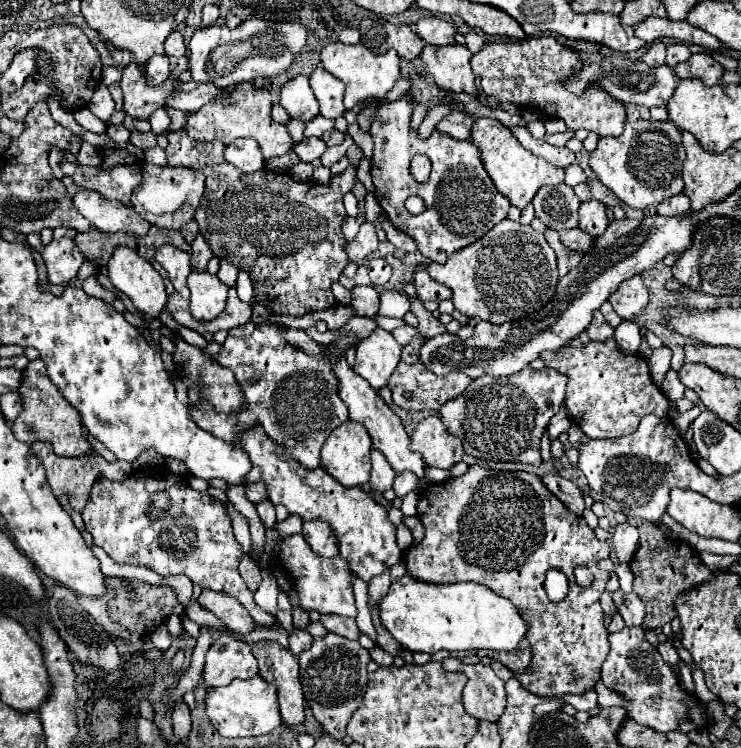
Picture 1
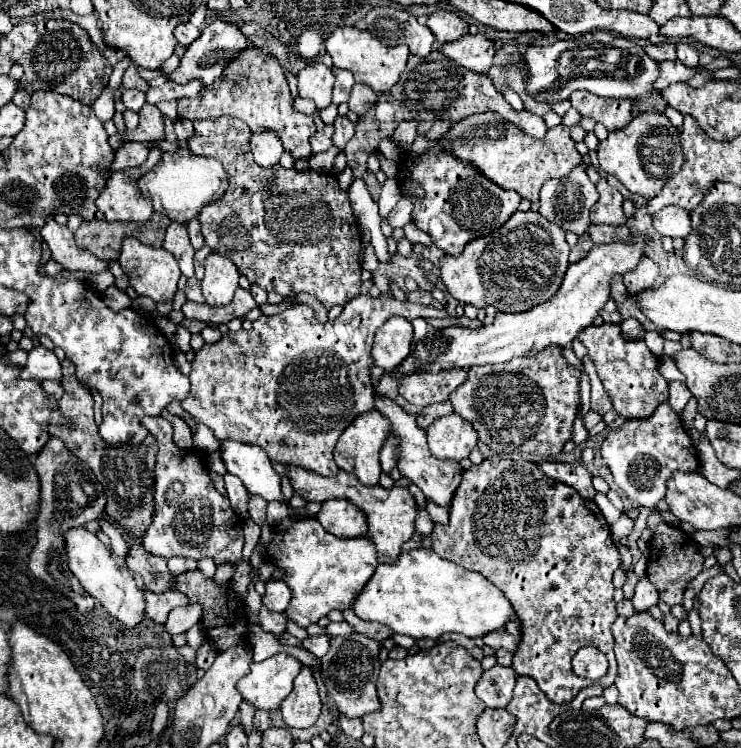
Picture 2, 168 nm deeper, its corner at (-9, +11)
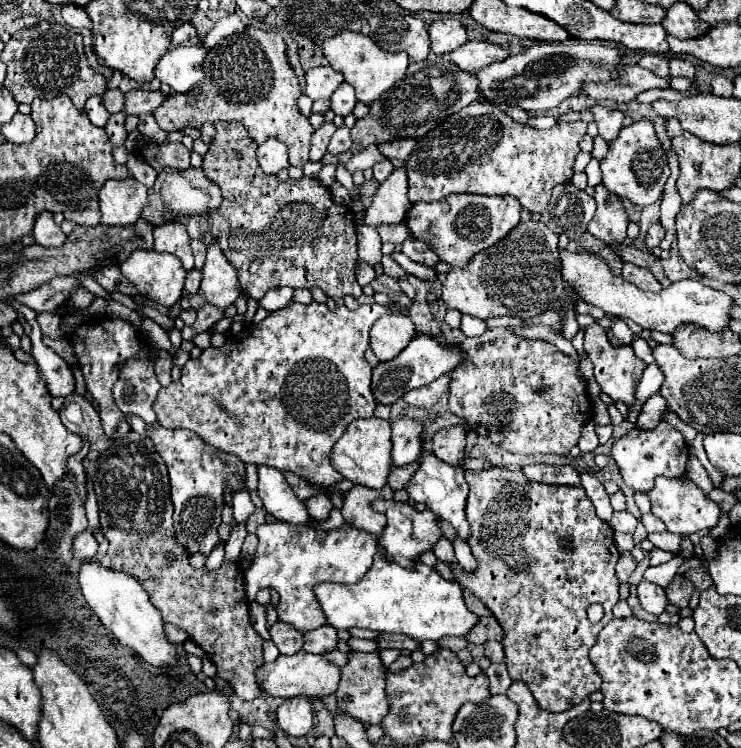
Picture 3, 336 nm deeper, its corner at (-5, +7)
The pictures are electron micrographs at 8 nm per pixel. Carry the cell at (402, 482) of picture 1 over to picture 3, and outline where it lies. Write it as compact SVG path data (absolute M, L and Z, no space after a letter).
M413 461L413 463L405 465L405 467L395 467L395 469L391 471L391 475L389 475L387 485L389 485L393 491L405 489L405 485L409 483L411 475L413 475L417 469L419 469L419 461Z

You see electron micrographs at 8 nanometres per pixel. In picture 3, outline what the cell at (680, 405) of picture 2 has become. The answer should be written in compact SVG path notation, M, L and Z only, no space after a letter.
M659 393L651 395L645 403L643 403L643 411L641 411L641 417L639 417L639 427L645 427L645 429L655 429L655 425L661 423L663 415L665 415L665 403L663 397Z

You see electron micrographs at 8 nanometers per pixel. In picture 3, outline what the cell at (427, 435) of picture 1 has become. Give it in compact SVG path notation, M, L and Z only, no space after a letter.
M453 425L453 427L445 427L439 433L433 435L433 453L437 455L437 459L449 463L449 465L459 465L463 461L463 453L465 453L465 435L467 435L469 427L465 425Z

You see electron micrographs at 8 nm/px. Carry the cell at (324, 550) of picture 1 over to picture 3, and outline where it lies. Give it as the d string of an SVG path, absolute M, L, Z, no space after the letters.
M355 485L351 490L344 493L344 504L341 513L347 523L355 525L357 529L369 531L373 535L381 535L387 519L383 513L377 513L371 503L375 499L393 499L393 489L385 485L383 489L369 489L369 487Z

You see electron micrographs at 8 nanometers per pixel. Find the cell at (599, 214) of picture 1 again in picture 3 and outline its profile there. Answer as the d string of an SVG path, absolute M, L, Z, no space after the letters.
M597 185L595 201L597 201L597 213L589 221L587 231L597 239L607 241L607 245L621 243L627 237L627 225L629 225L629 215L623 209L621 199L611 195L603 185Z

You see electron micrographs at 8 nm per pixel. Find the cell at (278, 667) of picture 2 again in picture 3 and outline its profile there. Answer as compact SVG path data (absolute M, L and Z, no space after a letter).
M295 653L291 657L279 655L277 661L265 663L263 669L259 669L259 685L263 685L263 691L273 697L325 697L335 695L337 683L341 677L341 667L333 665L323 655L311 655L311 653Z

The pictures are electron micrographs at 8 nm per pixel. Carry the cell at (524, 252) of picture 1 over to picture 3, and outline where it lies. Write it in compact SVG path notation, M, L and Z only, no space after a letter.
M519 223L499 245L477 253L467 269L453 267L443 283L447 309L467 313L479 319L517 315L523 319L537 317L549 309L559 307L563 295L563 279L559 277L559 249L557 235L543 223Z

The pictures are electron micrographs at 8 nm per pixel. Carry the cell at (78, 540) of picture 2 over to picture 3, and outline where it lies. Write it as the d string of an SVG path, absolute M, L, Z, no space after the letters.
M85 561L79 571L79 585L85 595L85 601L101 619L105 629L109 629L117 641L125 647L131 647L153 667L175 667L179 665L177 649L165 635L165 623L161 611L149 601L145 589L131 575L105 569L101 563Z

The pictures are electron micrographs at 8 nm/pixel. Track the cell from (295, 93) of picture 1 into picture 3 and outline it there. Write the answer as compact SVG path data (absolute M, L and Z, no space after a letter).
M329 65L327 67L313 67L307 71L305 95L309 95L313 101L329 99L341 83L343 83L343 75L335 69L331 69Z

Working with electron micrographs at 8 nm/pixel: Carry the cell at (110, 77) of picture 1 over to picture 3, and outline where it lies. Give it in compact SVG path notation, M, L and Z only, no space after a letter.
M203 45L195 47L175 47L165 53L157 67L155 77L167 83L175 93L185 93L203 81L203 57L207 49Z

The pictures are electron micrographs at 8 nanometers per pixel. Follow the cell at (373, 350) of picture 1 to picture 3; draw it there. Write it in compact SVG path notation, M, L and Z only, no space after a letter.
M403 313L383 315L371 327L371 347L379 361L389 361L397 357L413 337L415 325Z

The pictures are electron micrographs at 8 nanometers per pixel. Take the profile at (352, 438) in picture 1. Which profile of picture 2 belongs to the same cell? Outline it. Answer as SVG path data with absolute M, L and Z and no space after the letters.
M367 411L363 415L359 415L339 437L333 457L339 469L353 473L363 485L377 485L379 483L379 475L381 475L381 467L379 467L379 449L383 445L383 441L387 439L391 431L391 423L379 413L379 411Z

